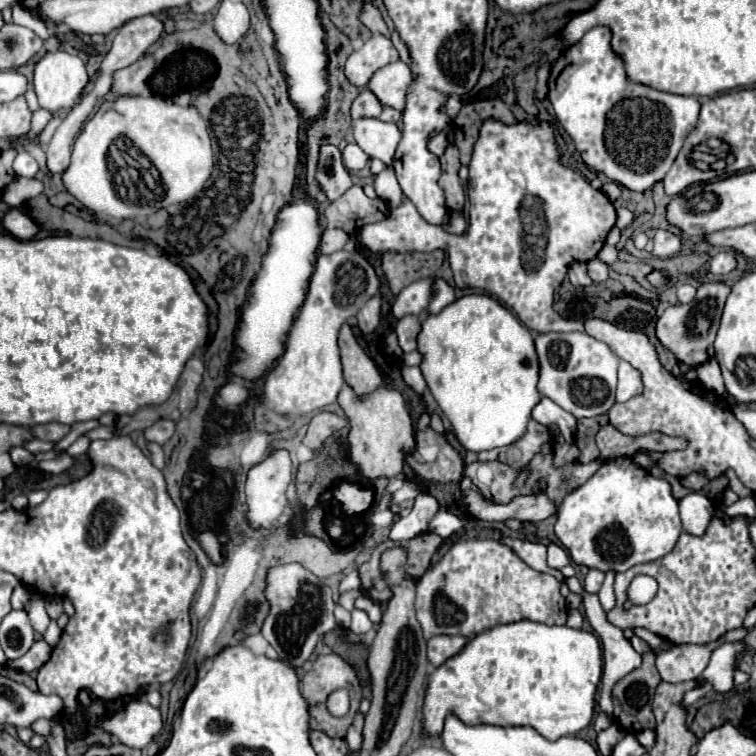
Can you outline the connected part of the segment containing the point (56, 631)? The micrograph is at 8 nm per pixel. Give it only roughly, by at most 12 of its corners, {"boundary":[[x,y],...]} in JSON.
{"boundary":[[51,620],[43,640],[53,648],[61,638],[61,628]]}

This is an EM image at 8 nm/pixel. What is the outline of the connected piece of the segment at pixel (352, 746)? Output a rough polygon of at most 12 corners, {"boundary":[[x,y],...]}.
{"boundary":[[355,714],[345,740],[349,752],[361,748],[363,714]]}

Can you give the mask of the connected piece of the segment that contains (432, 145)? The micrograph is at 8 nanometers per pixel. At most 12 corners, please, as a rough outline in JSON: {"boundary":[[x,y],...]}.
{"boundary":[[432,132],[429,151],[438,157],[446,149],[444,134]]}

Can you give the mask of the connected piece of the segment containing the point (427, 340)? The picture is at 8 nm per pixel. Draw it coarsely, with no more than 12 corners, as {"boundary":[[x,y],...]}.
{"boundary":[[487,294],[421,320],[423,378],[467,450],[523,436],[539,362]]}

